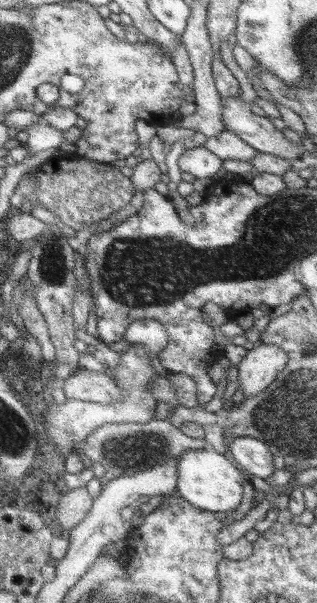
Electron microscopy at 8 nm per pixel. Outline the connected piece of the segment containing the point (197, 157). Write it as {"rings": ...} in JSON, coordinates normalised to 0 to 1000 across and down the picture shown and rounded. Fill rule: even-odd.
{"rings":[[[634,242],[590,247],[562,265],[571,284],[606,289],[615,297],[669,295],[700,279],[700,270],[681,255],[656,252]]]}

